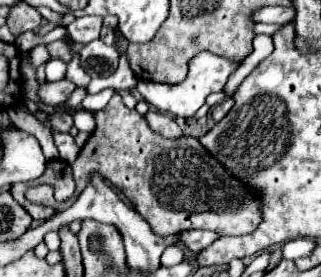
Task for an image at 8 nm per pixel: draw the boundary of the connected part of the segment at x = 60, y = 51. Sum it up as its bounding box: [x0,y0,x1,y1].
[47,40,75,64]

